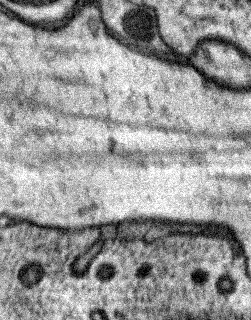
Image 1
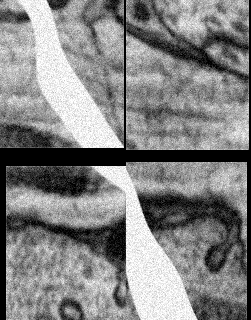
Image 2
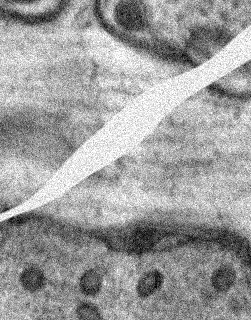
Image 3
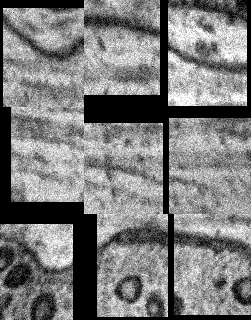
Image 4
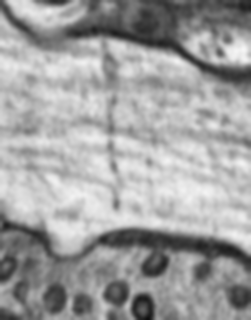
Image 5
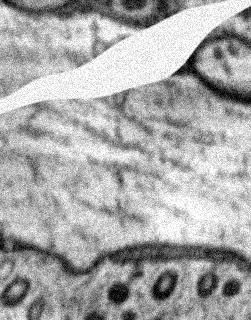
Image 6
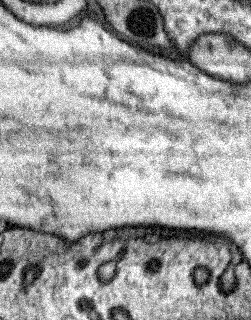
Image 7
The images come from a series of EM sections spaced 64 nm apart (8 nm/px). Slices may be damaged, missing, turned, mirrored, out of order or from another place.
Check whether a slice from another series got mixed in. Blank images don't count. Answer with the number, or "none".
none

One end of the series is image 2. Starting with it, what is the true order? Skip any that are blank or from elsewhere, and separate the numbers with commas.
2, 3, 1, 7, 6, 5, 4

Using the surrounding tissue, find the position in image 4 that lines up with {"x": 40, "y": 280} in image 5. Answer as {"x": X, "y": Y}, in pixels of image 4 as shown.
{"x": 29, "y": 290}

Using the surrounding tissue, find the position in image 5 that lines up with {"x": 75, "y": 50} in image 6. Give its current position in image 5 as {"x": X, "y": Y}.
{"x": 83, "y": 66}

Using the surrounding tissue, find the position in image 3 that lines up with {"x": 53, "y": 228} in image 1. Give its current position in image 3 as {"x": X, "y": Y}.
{"x": 57, "y": 234}

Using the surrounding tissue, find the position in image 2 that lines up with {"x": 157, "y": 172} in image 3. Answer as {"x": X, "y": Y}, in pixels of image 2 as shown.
{"x": 153, "y": 144}

